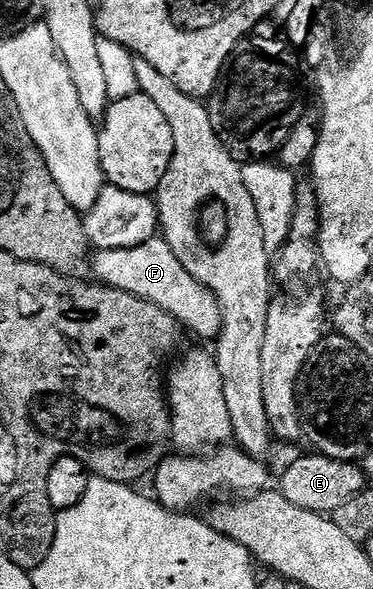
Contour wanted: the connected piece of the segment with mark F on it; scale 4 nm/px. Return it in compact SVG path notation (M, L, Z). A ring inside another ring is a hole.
M162 236L150 238L145 244L137 244L133 248L98 251L93 258L93 270L94 266L94 277L102 285L113 286L151 302L173 316L180 327L187 329L188 326L199 338L218 339L219 330L223 327L223 314L219 311L215 293L185 272L181 260L173 256L173 248L169 248Z

